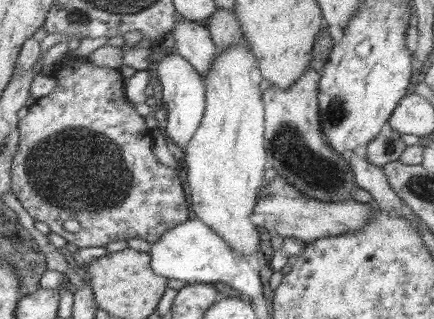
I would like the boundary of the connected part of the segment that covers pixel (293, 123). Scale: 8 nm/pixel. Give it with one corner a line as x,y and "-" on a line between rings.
308,69
306,75
298,83
292,85
292,89
280,89
280,87
270,86
263,93
263,100
267,108
267,148
270,152
272,165
278,175
285,177
293,187
320,201
339,202
346,199
353,199
355,187
359,183
355,180
351,164
347,162
344,154
336,153
330,143
327,142
327,136
323,135
323,121
320,120
320,85
321,71

